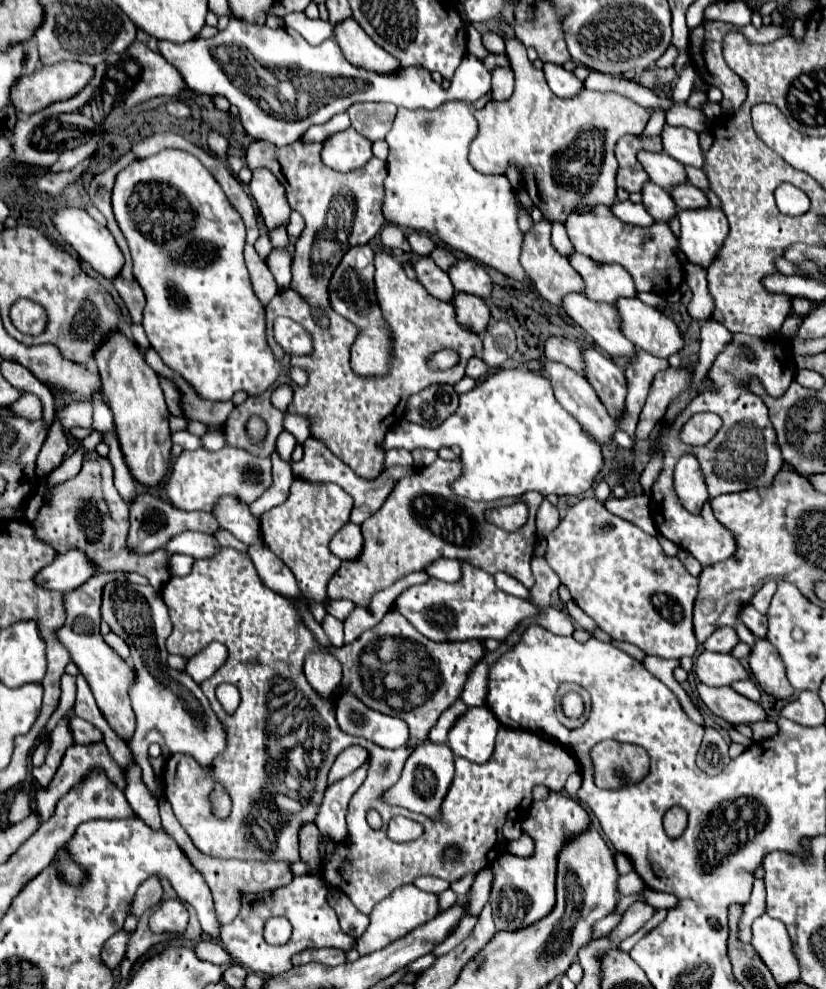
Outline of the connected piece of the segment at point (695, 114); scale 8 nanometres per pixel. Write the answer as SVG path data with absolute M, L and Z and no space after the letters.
M686 104L670 108L668 114L666 114L666 124L668 126L684 126L684 128L690 128L694 132L702 132L708 126L706 116L702 114L702 110L688 108Z

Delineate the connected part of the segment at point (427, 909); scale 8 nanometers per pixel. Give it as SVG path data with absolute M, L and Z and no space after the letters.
M406 884L402 888L396 888L390 896L380 900L374 906L374 910L370 912L370 926L366 928L366 934L360 938L360 946L356 946L356 950L360 952L360 956L382 950L384 946L392 944L394 940L406 936L416 926L428 922L436 914L438 914L438 896L436 894L424 892L424 890L416 888L414 884Z

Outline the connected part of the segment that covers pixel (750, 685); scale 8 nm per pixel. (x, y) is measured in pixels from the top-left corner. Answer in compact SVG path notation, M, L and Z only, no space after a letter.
M736 682L736 686L734 686L734 690L738 692L738 694L742 694L742 696L746 696L746 698L750 698L750 700L756 700L756 702L760 702L760 688L756 686L756 682Z

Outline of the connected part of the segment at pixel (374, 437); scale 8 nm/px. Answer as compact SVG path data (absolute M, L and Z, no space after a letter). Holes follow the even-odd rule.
M226 164L222 166L206 166L216 182L222 186L228 202L236 208L236 212L242 216L246 227L246 248L244 248L244 258L246 266L252 278L254 292L258 300L266 306L266 322L268 322L268 344L272 346L274 354L280 358L282 348L272 336L272 326L278 316L286 316L294 322L298 322L306 332L312 334L312 338L318 338L318 346L314 348L312 354L306 356L292 356L292 364L300 366L302 370L308 372L308 384L306 386L296 386L289 377L280 377L276 380L276 388L280 384L290 384L294 390L294 398L288 406L288 412L292 414L304 414L312 420L310 432L314 438L322 440L342 462L346 462L360 478L372 480L378 476L382 470L382 458L384 452L378 448L380 438L384 438L388 426L394 424L394 412L398 410L400 402L400 418L404 416L404 404L408 396L416 394L416 390L424 390L430 384L450 384L454 385L462 376L468 360L472 356L480 356L480 342L482 338L478 334L472 334L464 330L456 322L456 312L454 306L448 302L436 302L420 282L410 280L402 268L400 262L396 262L388 252L378 252L376 254L376 296L380 298L380 308L384 318L388 320L394 336L394 358L390 362L390 374L384 378L360 378L352 372L350 368L350 346L356 340L358 328L346 322L340 314L328 312L330 316L330 328L320 330L316 326L316 320L312 318L310 306L296 294L294 290L284 290L278 292L276 280L272 278L272 272L268 270L266 262L256 254L254 242L259 237L259 228L256 212L252 206L250 196L246 194L244 186L230 174ZM438 350L454 350L460 356L460 368L450 368L450 370L430 370L428 360L432 354Z

